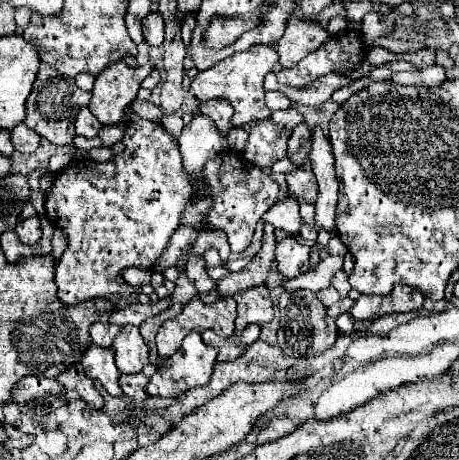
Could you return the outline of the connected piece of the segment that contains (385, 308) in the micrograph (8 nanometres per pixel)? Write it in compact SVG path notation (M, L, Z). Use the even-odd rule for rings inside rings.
M361 295L353 307L349 309L351 317L357 319L357 321L363 321L363 319L377 319L373 315L387 315L391 313L391 303L389 303L389 297L375 297L375 295Z

